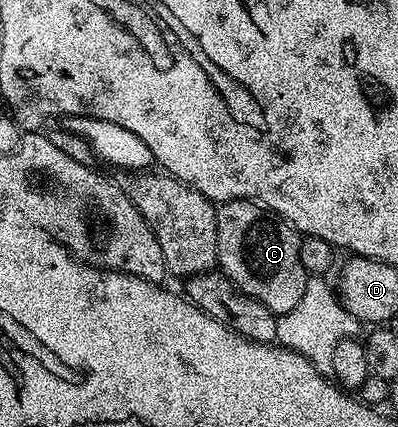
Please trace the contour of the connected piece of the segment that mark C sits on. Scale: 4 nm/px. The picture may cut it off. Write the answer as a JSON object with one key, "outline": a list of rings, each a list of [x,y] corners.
{"outline":[[[231,199],[228,203],[222,203],[216,209],[216,257],[218,267],[223,274],[242,293],[254,297],[266,309],[270,309],[276,316],[290,313],[294,305],[302,297],[306,289],[308,272],[302,269],[302,257],[298,257],[301,236],[296,228],[278,215],[273,215],[266,207],[252,202],[251,199]]]}

